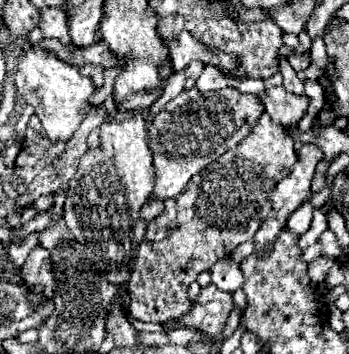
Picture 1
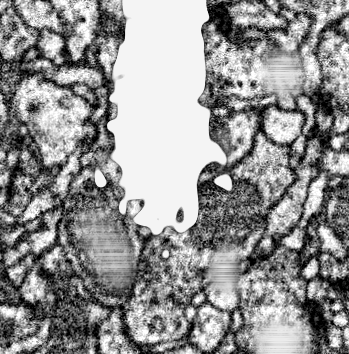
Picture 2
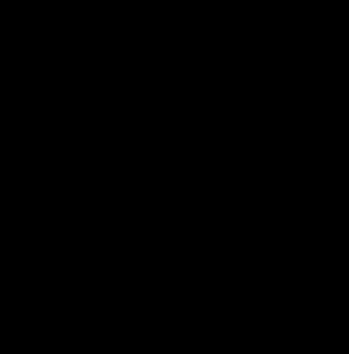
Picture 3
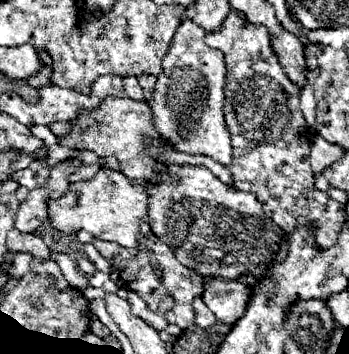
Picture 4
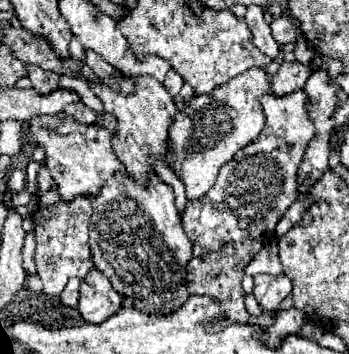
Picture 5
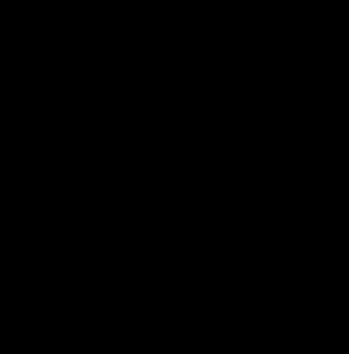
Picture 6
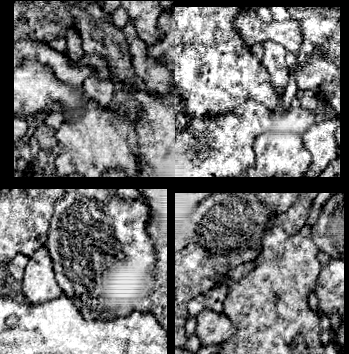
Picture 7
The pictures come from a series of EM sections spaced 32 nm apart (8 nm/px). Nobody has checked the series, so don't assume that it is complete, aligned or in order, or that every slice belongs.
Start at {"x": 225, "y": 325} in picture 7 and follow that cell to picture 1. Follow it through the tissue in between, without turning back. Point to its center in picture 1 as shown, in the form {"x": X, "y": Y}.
{"x": 210, "y": 314}

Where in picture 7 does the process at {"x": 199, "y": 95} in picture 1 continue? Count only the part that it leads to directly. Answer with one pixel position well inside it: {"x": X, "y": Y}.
{"x": 209, "y": 152}

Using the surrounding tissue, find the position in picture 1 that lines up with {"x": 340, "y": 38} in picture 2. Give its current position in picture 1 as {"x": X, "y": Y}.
{"x": 347, "y": 19}

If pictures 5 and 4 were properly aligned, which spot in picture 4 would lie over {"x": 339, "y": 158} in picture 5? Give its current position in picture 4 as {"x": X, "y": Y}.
{"x": 303, "y": 29}

